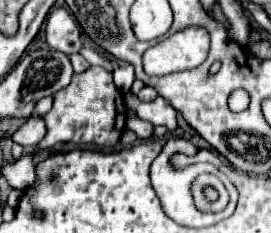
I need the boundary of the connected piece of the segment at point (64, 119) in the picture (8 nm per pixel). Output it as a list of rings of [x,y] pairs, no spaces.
[[[91,66],[81,74],[73,74],[71,84],[55,94],[51,112],[43,116],[47,124],[47,136],[37,148],[47,150],[49,146],[67,142],[117,148],[121,130],[125,128],[125,110],[127,106],[123,92],[113,84],[113,76],[99,66]]]

